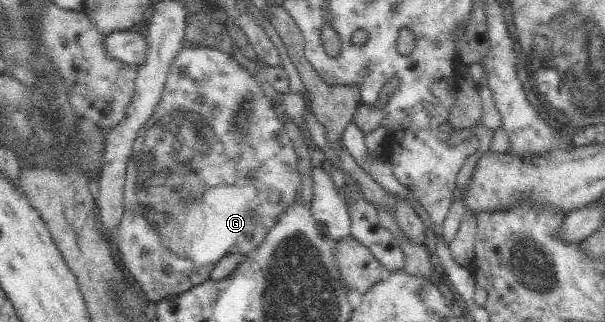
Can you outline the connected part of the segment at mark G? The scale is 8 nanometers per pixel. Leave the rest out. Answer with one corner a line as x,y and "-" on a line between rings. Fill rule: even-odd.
187,43
181,50
180,55
175,59
175,62
173,62
164,86
161,100
157,103
149,120
141,126
141,130
139,130
137,138
134,140
132,152
126,164
124,213
117,230
115,230
114,249
117,252
119,251
121,262
125,264
125,270
129,274
132,286
138,290
146,304
150,302
157,304
161,300
169,299
205,282
205,280
209,280
214,266
225,255
239,254
243,258
247,258
262,245
265,235
277,224
285,211
298,200
296,199
297,190
299,190
299,184
301,184
299,166
297,165
299,164
299,158
297,158
293,142
287,135
287,130
285,130
284,118
281,112
272,107
274,101
270,99
267,88
256,82
255,78
228,54
219,50
211,50
211,48
206,48
205,46
-
197,208
205,210
207,220
193,220
193,218
199,218
199,216
191,216
191,214
199,214
199,212
195,212
-
184,218
187,218
187,224
191,228
193,228
193,222
207,222
209,228
213,228
209,232
215,232
215,238
211,238
209,242
195,242
193,244
193,254
188,258
184,256
179,246
179,234
183,227
182,220

